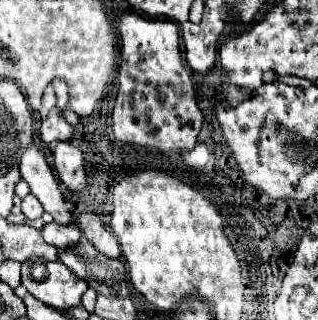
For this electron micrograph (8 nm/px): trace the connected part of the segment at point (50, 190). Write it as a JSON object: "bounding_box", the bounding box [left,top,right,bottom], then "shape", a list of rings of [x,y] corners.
{"bounding_box":[21,145,75,223],"shape":[[[31,145],[23,155],[21,155],[21,177],[29,183],[31,193],[41,201],[45,211],[53,217],[57,223],[75,223],[71,217],[71,211],[65,207],[61,189],[51,173],[51,167],[41,151],[37,151],[35,145]]]}

